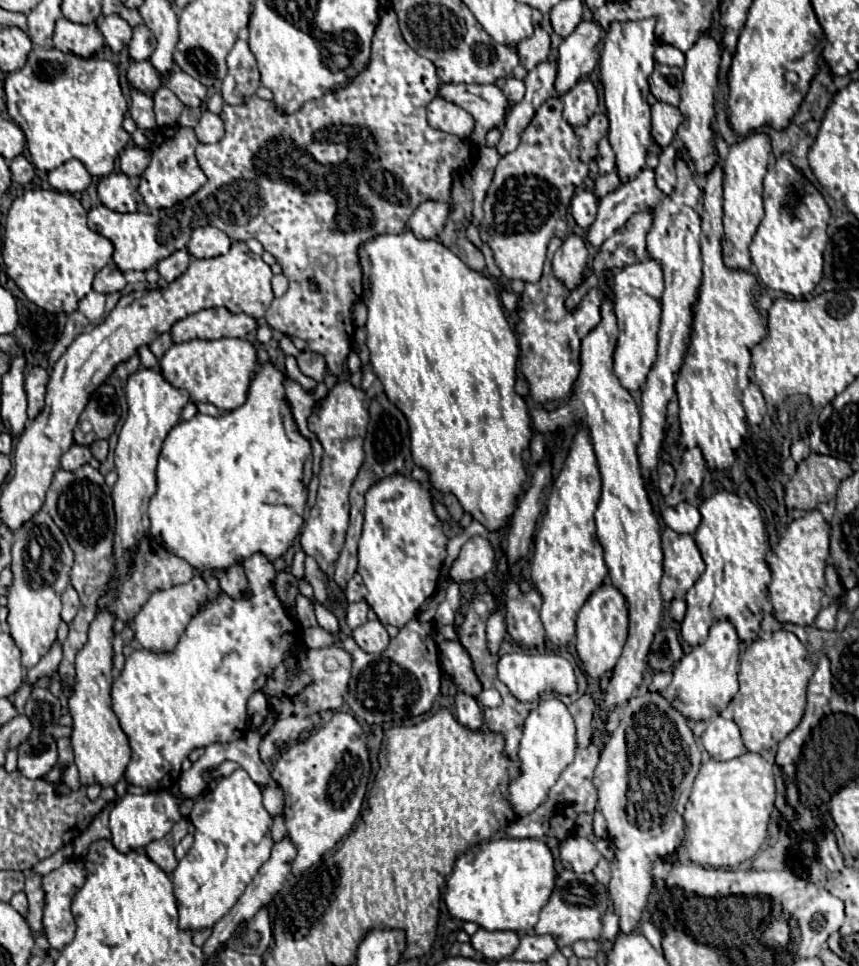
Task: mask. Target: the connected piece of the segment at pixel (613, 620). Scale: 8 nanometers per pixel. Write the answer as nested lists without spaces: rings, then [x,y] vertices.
[[[603,583],[581,607],[577,615],[577,655],[585,665],[585,673],[589,677],[601,677],[621,657],[623,645],[627,641],[629,627],[629,607],[623,593],[611,583]]]

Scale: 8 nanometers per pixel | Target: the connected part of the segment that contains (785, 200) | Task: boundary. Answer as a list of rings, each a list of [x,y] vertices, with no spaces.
[[[783,155],[765,175],[765,217],[749,247],[759,277],[771,289],[803,297],[815,289],[823,271],[823,251],[829,243],[827,219],[831,217],[823,195]]]

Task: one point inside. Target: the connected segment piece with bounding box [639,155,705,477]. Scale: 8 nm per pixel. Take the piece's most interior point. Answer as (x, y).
(673, 240)

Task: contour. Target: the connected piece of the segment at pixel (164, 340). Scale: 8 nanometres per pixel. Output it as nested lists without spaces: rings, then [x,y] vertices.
[[[163,333],[159,339],[155,339],[149,347],[151,347],[151,351],[153,351],[153,355],[157,357],[157,359],[161,359],[163,357],[163,353],[169,349],[173,345],[173,341],[171,341],[171,335],[169,333]]]

